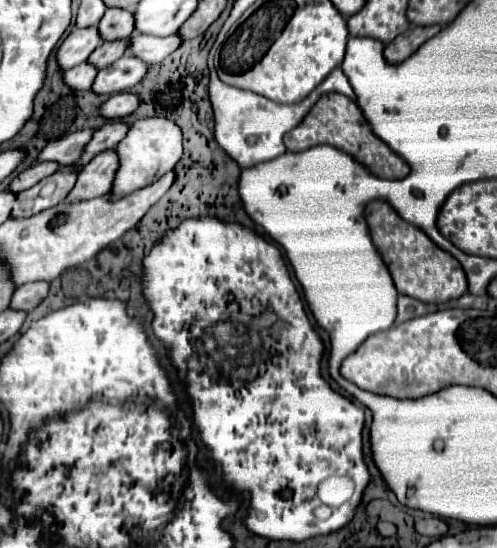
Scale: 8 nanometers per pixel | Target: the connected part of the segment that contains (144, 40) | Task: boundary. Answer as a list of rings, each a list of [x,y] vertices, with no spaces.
[[[174,33],[168,37],[134,35],[130,43],[130,53],[148,65],[156,65],[156,63],[162,63],[172,51],[176,51],[180,43],[182,43],[180,33]]]

